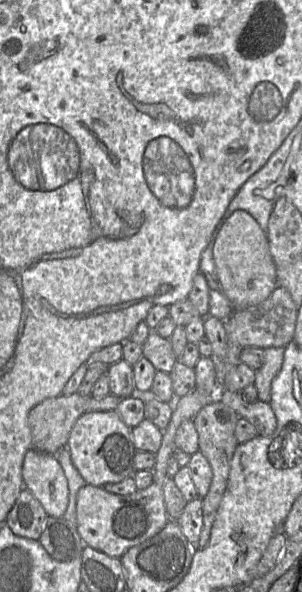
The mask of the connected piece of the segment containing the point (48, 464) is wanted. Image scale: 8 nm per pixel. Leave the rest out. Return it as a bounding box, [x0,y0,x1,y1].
[22,448,68,517]

